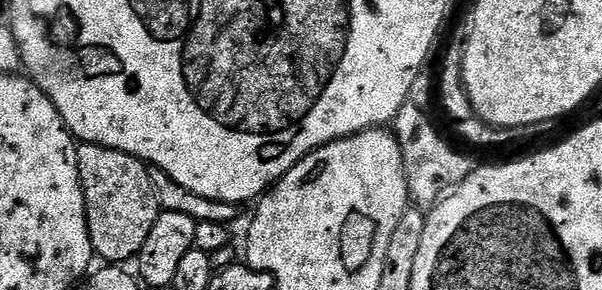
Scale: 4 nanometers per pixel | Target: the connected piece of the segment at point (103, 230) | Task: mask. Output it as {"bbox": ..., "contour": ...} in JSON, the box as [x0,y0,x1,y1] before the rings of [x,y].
{"bbox":[76,142,162,264],"contour":[[[80,142],[76,151],[78,176],[84,193],[86,220],[95,257],[105,258],[103,261],[108,264],[128,264],[124,262],[130,261],[131,258],[133,261],[139,255],[142,244],[146,244],[146,236],[150,236],[150,228],[154,228],[154,220],[158,220],[162,212],[156,195],[156,185],[150,180],[150,169],[140,158],[98,144]]]}

